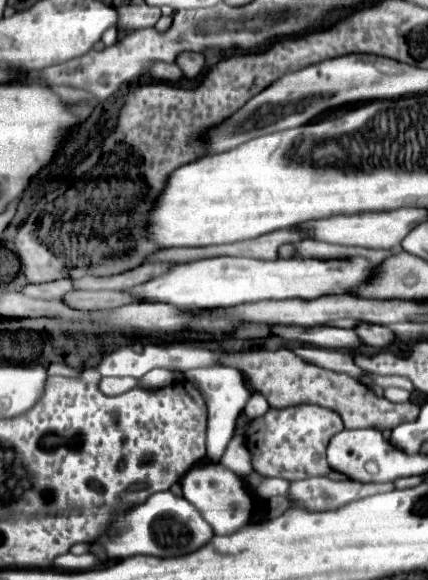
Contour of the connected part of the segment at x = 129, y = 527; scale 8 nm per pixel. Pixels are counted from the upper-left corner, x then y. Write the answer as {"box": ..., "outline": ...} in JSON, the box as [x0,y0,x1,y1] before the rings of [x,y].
{"box":[93,492,213,558],"outline":[[[157,492],[143,504],[125,512],[115,512],[109,528],[93,544],[101,546],[109,558],[127,558],[137,554],[181,556],[205,546],[213,536],[213,528],[185,498],[173,496],[171,492]]]}

